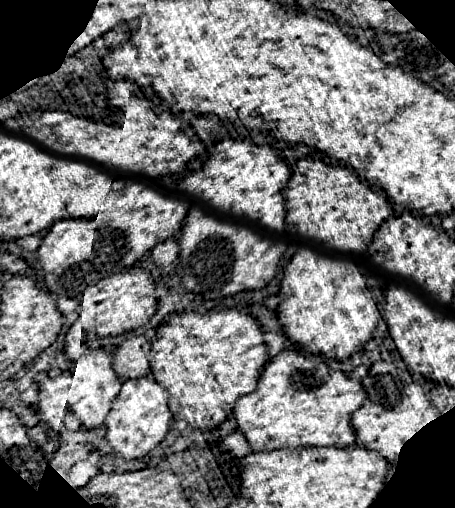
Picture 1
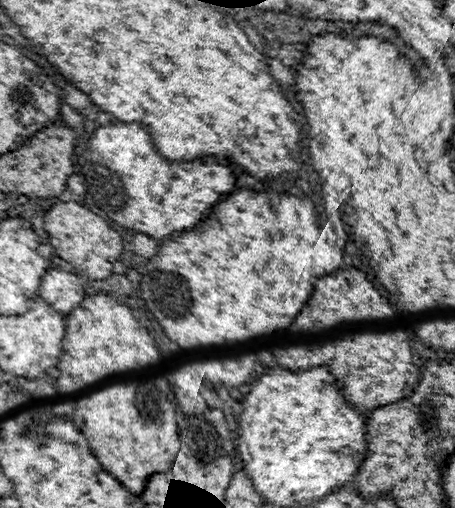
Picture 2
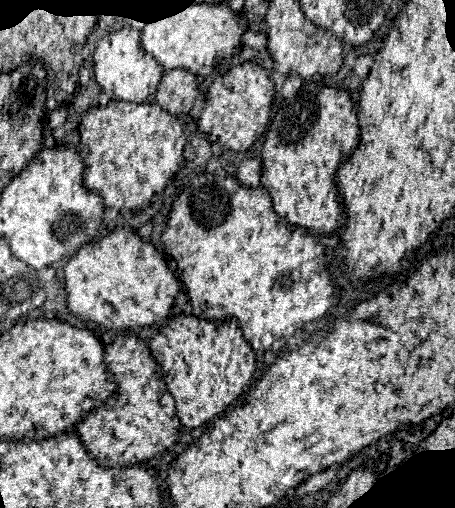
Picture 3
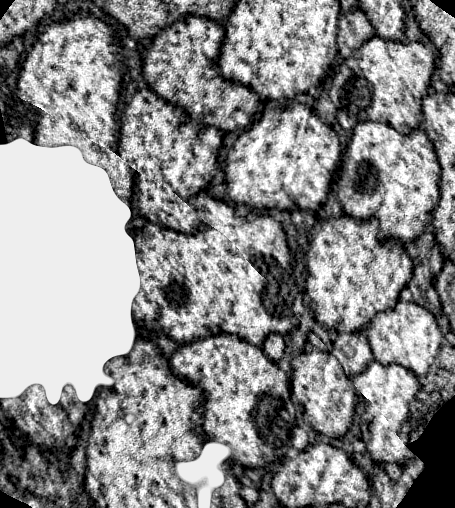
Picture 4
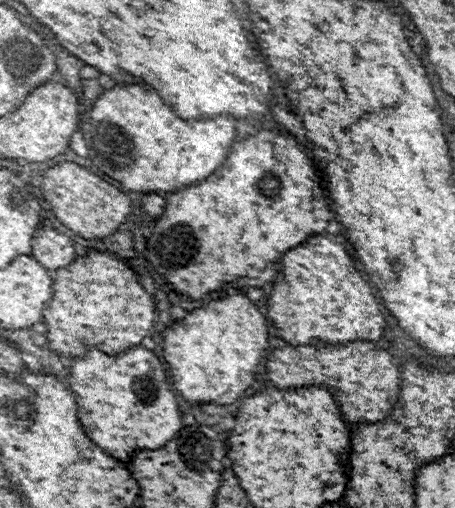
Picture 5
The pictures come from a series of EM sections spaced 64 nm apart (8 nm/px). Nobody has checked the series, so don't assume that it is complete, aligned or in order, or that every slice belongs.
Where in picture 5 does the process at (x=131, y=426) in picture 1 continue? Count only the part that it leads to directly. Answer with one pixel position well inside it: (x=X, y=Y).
(x=13, y=298)

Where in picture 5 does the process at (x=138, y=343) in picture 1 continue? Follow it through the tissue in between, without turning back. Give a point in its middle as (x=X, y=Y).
(x=53, y=250)

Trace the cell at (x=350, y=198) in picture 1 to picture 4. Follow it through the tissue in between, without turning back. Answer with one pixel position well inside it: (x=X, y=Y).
(x=163, y=157)

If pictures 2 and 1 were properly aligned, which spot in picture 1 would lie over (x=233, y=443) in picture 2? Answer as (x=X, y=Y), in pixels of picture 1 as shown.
(x=400, y=368)

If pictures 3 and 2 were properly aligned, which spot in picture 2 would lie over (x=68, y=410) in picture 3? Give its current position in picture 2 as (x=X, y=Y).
(x=337, y=407)

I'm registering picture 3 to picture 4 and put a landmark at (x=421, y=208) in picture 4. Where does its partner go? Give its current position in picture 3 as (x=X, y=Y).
(x=48, y=162)

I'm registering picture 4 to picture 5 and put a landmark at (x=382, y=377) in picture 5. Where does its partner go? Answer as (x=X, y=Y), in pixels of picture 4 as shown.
(x=163, y=59)

